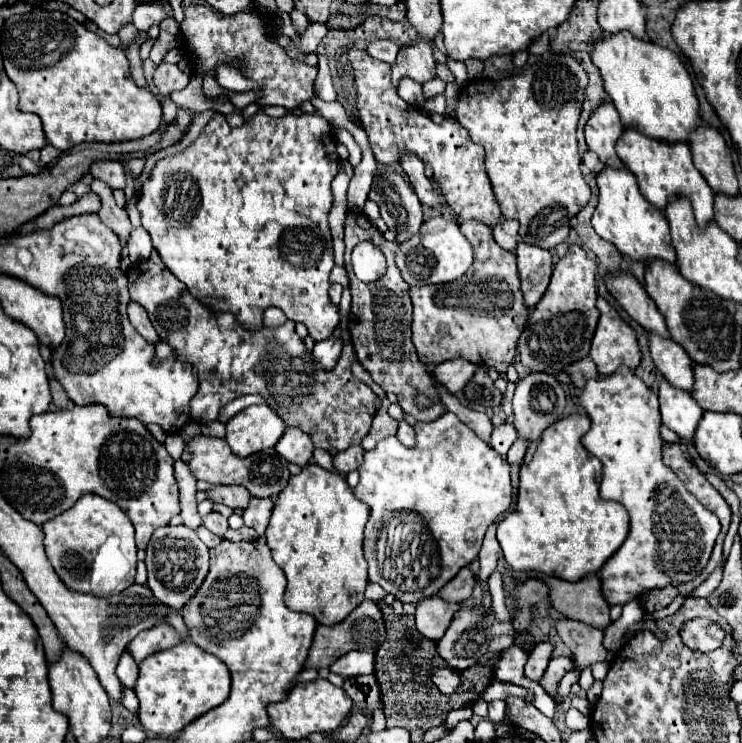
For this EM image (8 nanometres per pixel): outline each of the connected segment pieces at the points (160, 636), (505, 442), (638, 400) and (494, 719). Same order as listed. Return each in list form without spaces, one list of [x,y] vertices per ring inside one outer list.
[[[163,623],[163,625],[155,625],[155,629],[149,629],[147,633],[139,633],[127,645],[127,653],[137,663],[141,663],[145,657],[149,657],[149,655],[153,655],[157,651],[163,651],[163,649],[169,649],[169,647],[173,647],[177,643],[181,643],[181,639],[175,633],[175,629],[169,623]]]
[[[503,423],[503,425],[499,425],[499,427],[493,429],[493,437],[491,437],[493,443],[491,443],[491,447],[493,447],[497,453],[505,455],[505,453],[509,451],[509,447],[513,445],[515,439],[517,439],[515,425],[513,425],[513,423]]]
[[[623,367],[609,377],[589,379],[579,395],[579,405],[591,417],[591,429],[581,443],[603,463],[601,497],[621,503],[631,521],[625,543],[601,569],[607,601],[623,605],[647,589],[691,581],[707,565],[721,529],[715,513],[691,497],[679,477],[661,461],[657,395]]]
[[[495,700],[489,703],[489,713],[487,713],[487,721],[491,723],[501,723],[504,721],[507,712],[507,705],[504,700]]]

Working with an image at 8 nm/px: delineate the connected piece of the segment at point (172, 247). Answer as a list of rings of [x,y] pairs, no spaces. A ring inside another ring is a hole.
[[[215,113],[215,117],[207,123],[201,135],[185,151],[157,161],[149,179],[143,183],[137,209],[141,213],[141,225],[145,227],[145,231],[149,231],[153,239],[153,247],[157,249],[165,267],[179,281],[183,281],[189,293],[197,301],[201,301],[205,307],[209,307],[215,313],[229,311],[237,317],[237,321],[245,329],[259,329],[263,311],[273,305],[285,311],[287,319],[295,323],[303,323],[309,331],[309,337],[313,337],[313,341],[323,341],[331,337],[333,329],[339,325],[339,309],[329,299],[329,273],[335,267],[335,261],[333,261],[333,241],[331,241],[331,233],[327,225],[327,215],[333,203],[331,181],[337,175],[337,171],[339,171],[339,157],[335,153],[335,139],[331,137],[331,125],[319,113],[313,113],[313,115],[289,113],[283,117],[269,117],[265,113],[257,113],[253,119],[245,121],[241,127],[229,127],[225,117],[221,113]]]

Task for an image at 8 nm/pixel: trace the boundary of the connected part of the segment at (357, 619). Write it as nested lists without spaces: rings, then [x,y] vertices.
[[[365,599],[357,609],[353,609],[341,623],[337,625],[319,625],[317,631],[315,631],[315,639],[313,639],[313,645],[311,645],[311,651],[309,651],[309,657],[305,661],[305,667],[329,667],[333,661],[337,661],[341,655],[349,653],[349,651],[369,651],[369,653],[375,653],[381,643],[385,641],[385,621],[383,621],[383,615],[381,615],[381,609],[375,601],[369,601]]]

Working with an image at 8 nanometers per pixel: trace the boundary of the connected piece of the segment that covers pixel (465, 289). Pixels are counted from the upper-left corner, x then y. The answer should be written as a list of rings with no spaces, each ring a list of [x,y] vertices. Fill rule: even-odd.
[[[461,221],[461,233],[475,251],[475,267],[453,283],[411,287],[413,344],[425,365],[461,357],[505,373],[507,365],[513,363],[517,339],[529,315],[519,291],[517,257],[513,251],[499,247],[483,221]],[[469,287],[475,287],[475,291],[471,293]]]

